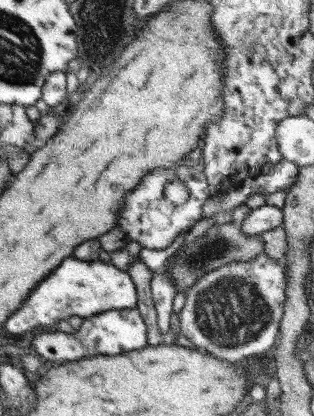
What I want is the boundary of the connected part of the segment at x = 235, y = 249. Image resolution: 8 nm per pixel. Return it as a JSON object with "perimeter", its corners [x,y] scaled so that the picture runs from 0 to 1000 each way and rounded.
{"perimeter":[[[694,529],[643,567],[624,570],[615,582],[596,587],[586,596],[564,599],[538,618],[541,630],[532,642],[525,637],[522,647],[567,700],[596,704],[599,695],[608,695],[650,661],[672,656],[672,649],[691,651],[726,632],[799,627],[834,608],[834,599],[834,577],[822,565],[774,560],[768,541]]]}

